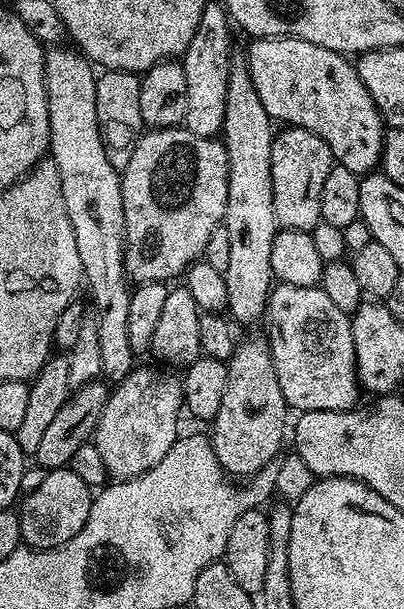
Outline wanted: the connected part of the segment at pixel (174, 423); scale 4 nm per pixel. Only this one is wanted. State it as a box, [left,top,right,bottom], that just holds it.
[93,368,184,480]

